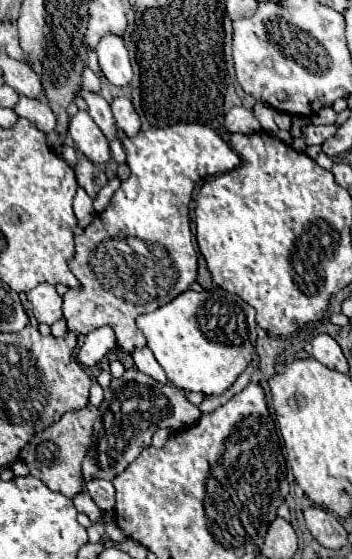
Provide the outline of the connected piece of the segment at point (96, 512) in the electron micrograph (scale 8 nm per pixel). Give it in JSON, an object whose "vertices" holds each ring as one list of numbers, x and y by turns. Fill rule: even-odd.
{"vertices":[[77,493,75,497,71,497,71,501,73,501,73,505,75,505,75,509,79,511,79,513,85,513,89,519,91,519,91,523,99,523,99,521,103,521,103,511,93,503,93,499,89,499,85,493]]}

